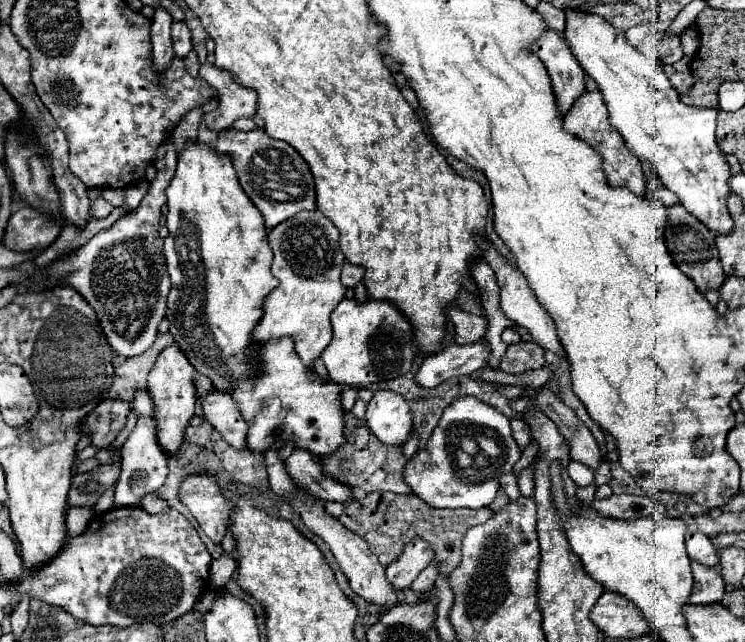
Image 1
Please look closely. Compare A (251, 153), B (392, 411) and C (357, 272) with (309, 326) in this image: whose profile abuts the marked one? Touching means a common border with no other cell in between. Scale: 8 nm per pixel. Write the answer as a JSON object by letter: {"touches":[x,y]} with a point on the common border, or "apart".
{"A":{"touches":[293,215]},"B":"apart","C":{"touches":[340,275]}}

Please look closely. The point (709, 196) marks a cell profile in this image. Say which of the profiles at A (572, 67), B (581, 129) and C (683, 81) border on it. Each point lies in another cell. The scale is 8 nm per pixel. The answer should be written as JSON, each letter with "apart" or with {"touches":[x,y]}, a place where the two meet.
{"A":{"touches":[573,53]},"B":{"touches":[616,128]},"C":{"touches":[673,86]}}

